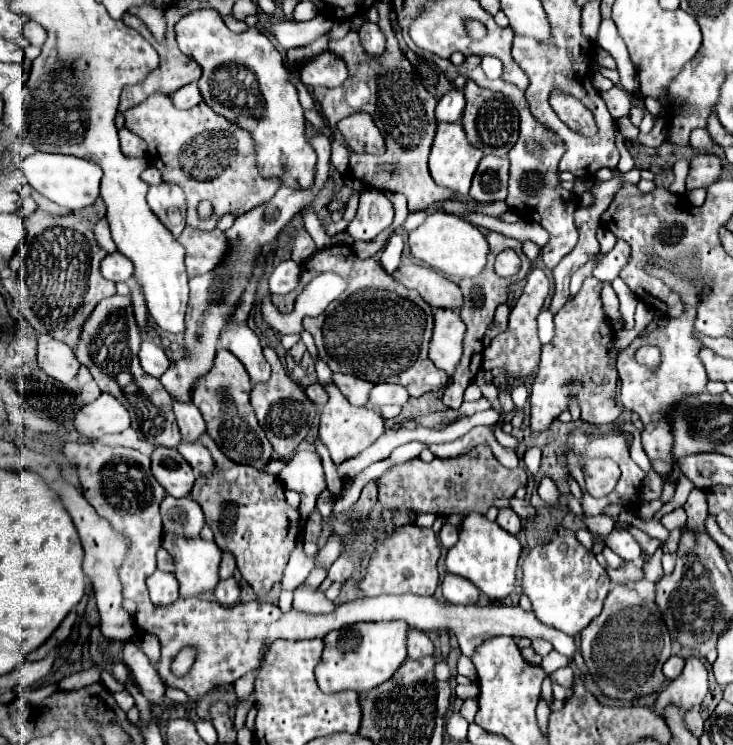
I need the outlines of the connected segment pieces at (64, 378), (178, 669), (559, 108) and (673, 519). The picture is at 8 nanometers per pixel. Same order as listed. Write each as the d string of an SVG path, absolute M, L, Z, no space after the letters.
M40 339L38 365L46 375L58 379L60 383L70 383L80 367L74 351L66 343L60 343L56 339Z
M184 647L184 651L180 651L176 655L176 659L172 661L172 673L174 675L186 675L194 661L196 661L196 649L194 647Z
M552 93L550 105L554 107L560 121L568 125L572 131L580 135L596 135L596 123L594 123L592 113L574 97L564 95L564 93Z
M683 508L674 509L674 511L662 517L662 524L669 531L683 526L687 516Z

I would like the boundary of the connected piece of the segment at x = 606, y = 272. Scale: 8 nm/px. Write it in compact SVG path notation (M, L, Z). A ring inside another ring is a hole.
M618 239L614 249L610 253L606 253L598 261L598 265L594 267L594 277L600 279L600 281L612 283L620 275L618 271L622 271L624 265L628 263L628 253L630 253L630 247L622 239Z

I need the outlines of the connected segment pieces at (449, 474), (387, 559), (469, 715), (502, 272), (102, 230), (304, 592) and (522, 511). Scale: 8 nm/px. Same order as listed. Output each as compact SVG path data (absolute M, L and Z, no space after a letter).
M486 445L458 455L458 459L434 459L430 463L414 457L404 465L392 467L380 477L378 501L386 511L406 509L410 513L436 513L436 515L468 515L470 511L486 513L496 499L512 497L520 487L526 487L526 473L512 473L496 461Z
M414 523L398 527L390 537L382 539L376 557L368 565L368 575L360 583L360 591L368 597L390 593L414 593L414 595L434 595L438 587L438 563L440 557L440 545L432 529L422 529Z
M474 697L474 699L466 699L466 701L464 701L464 705L462 705L462 709L460 709L460 715L464 715L464 717L472 723L476 711L478 711L478 699Z
M506 249L496 257L494 269L499 277L507 278L515 275L521 266L521 260L512 249Z
M100 219L94 227L94 235L96 235L96 241L108 251L108 253L114 253L116 251L116 245L110 237L110 229L108 229L108 221L106 219Z
M298 587L294 591L294 609L304 613L332 613L336 605L324 597L324 593L316 589Z
M512 497L512 509L522 517L522 519L530 519L536 515L536 509L528 503L528 501L518 501L516 497Z

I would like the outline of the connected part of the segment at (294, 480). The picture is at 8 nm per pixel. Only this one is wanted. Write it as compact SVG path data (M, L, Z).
M298 449L280 471L280 481L286 489L298 491L302 495L300 515L306 519L316 507L318 495L326 489L326 479L322 471L322 459L312 449Z

